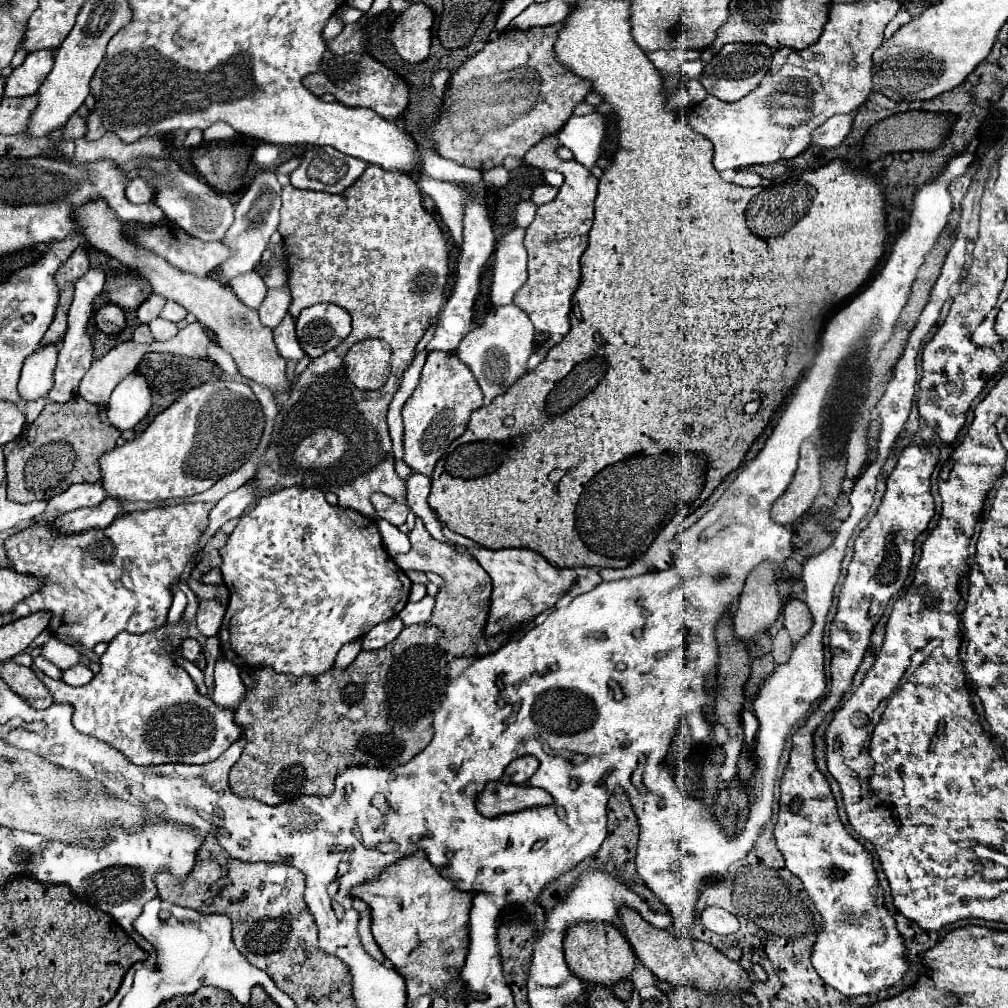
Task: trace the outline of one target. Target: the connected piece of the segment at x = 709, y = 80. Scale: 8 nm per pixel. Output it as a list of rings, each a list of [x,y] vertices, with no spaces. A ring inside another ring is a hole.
[[[725,44],[723,50],[713,56],[711,64],[705,66],[701,84],[711,96],[723,102],[741,100],[741,96],[747,96],[751,90],[755,90],[763,80],[763,76],[769,72],[771,56],[773,50],[765,44]]]

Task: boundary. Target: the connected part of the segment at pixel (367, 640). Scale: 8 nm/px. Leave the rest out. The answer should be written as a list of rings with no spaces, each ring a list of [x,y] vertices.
[[[401,618],[379,622],[367,636],[363,636],[363,648],[369,648],[369,650],[371,648],[383,648],[389,642],[393,642],[401,630],[403,630]]]

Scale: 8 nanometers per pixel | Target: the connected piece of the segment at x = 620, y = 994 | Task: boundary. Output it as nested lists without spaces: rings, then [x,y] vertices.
[[[625,978],[625,980],[619,980],[617,984],[613,984],[613,986],[611,986],[611,990],[613,990],[613,994],[615,994],[619,1000],[627,1000],[627,998],[631,996],[633,982],[631,982],[629,978]]]

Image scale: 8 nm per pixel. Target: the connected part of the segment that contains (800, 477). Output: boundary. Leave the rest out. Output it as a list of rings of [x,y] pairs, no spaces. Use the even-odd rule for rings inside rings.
[[[805,440],[801,446],[799,468],[793,476],[789,488],[773,502],[771,518],[779,524],[793,524],[807,508],[813,504],[815,496],[819,494],[821,480],[819,480],[821,464],[817,448],[811,440]]]

